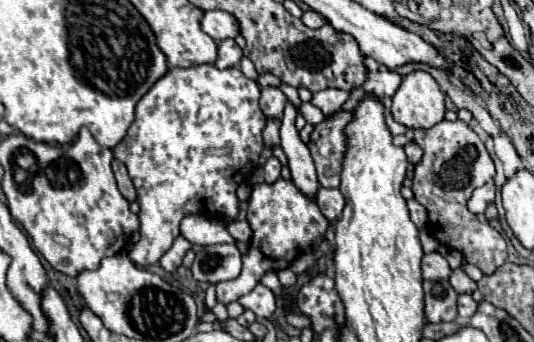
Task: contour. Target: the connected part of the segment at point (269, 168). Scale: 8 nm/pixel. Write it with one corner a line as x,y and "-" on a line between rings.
271,157
263,165
263,169
265,169
265,183
275,183
279,179
279,175
281,175
281,163
279,163
277,157

